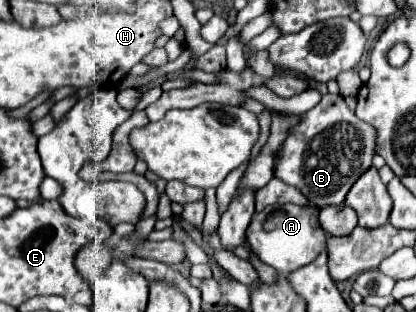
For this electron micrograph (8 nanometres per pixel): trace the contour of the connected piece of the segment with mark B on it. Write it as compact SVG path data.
M327 94L301 122L293 128L285 148L281 148L281 164L277 164L277 178L301 190L317 208L343 204L351 186L373 166L377 130L355 116L347 108L341 94Z

